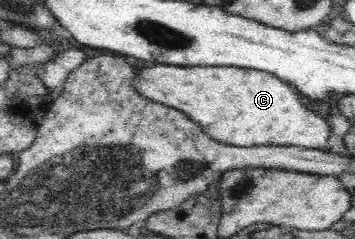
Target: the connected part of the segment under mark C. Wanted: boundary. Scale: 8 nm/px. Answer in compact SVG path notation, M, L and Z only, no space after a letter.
M154 64L137 70L133 87L142 96L175 108L199 124L205 133L222 144L238 147L252 145L296 145L323 149L332 135L328 118L306 108L299 93L272 73L254 68Z

